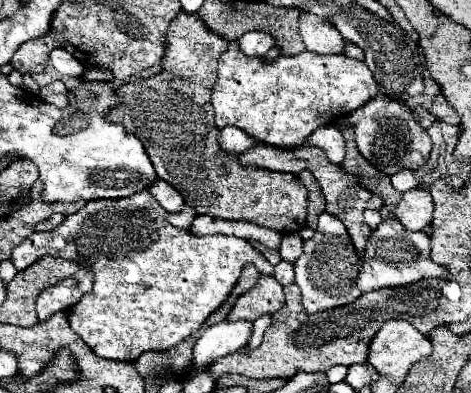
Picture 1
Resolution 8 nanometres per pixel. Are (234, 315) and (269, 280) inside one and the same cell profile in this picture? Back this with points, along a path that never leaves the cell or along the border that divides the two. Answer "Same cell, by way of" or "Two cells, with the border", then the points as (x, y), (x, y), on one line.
Same cell, by way of (252, 301)

